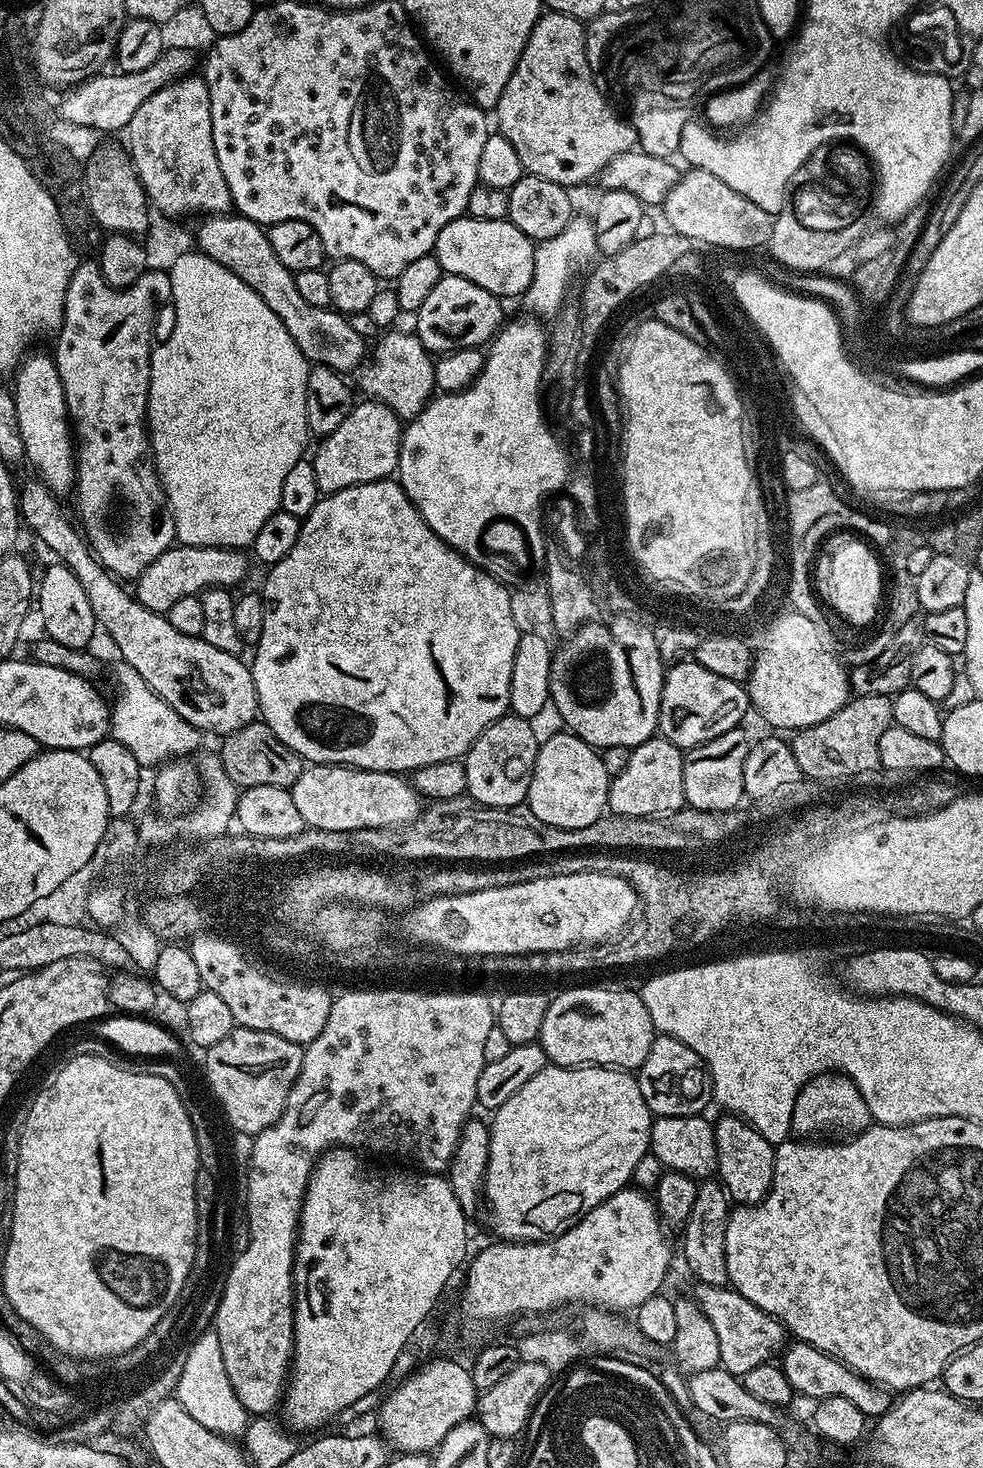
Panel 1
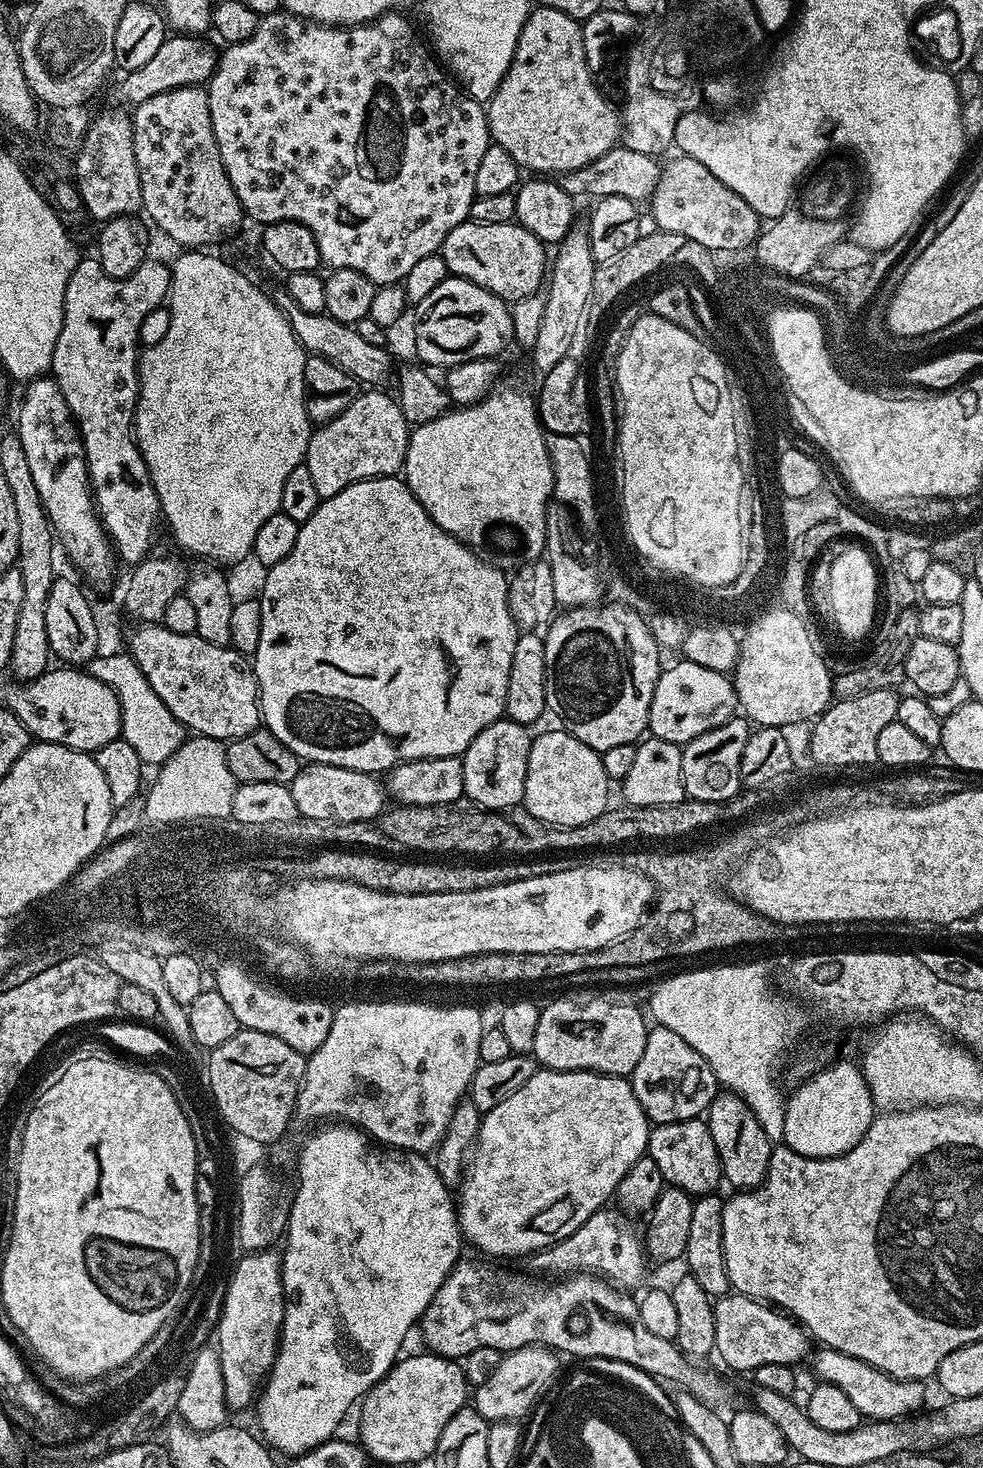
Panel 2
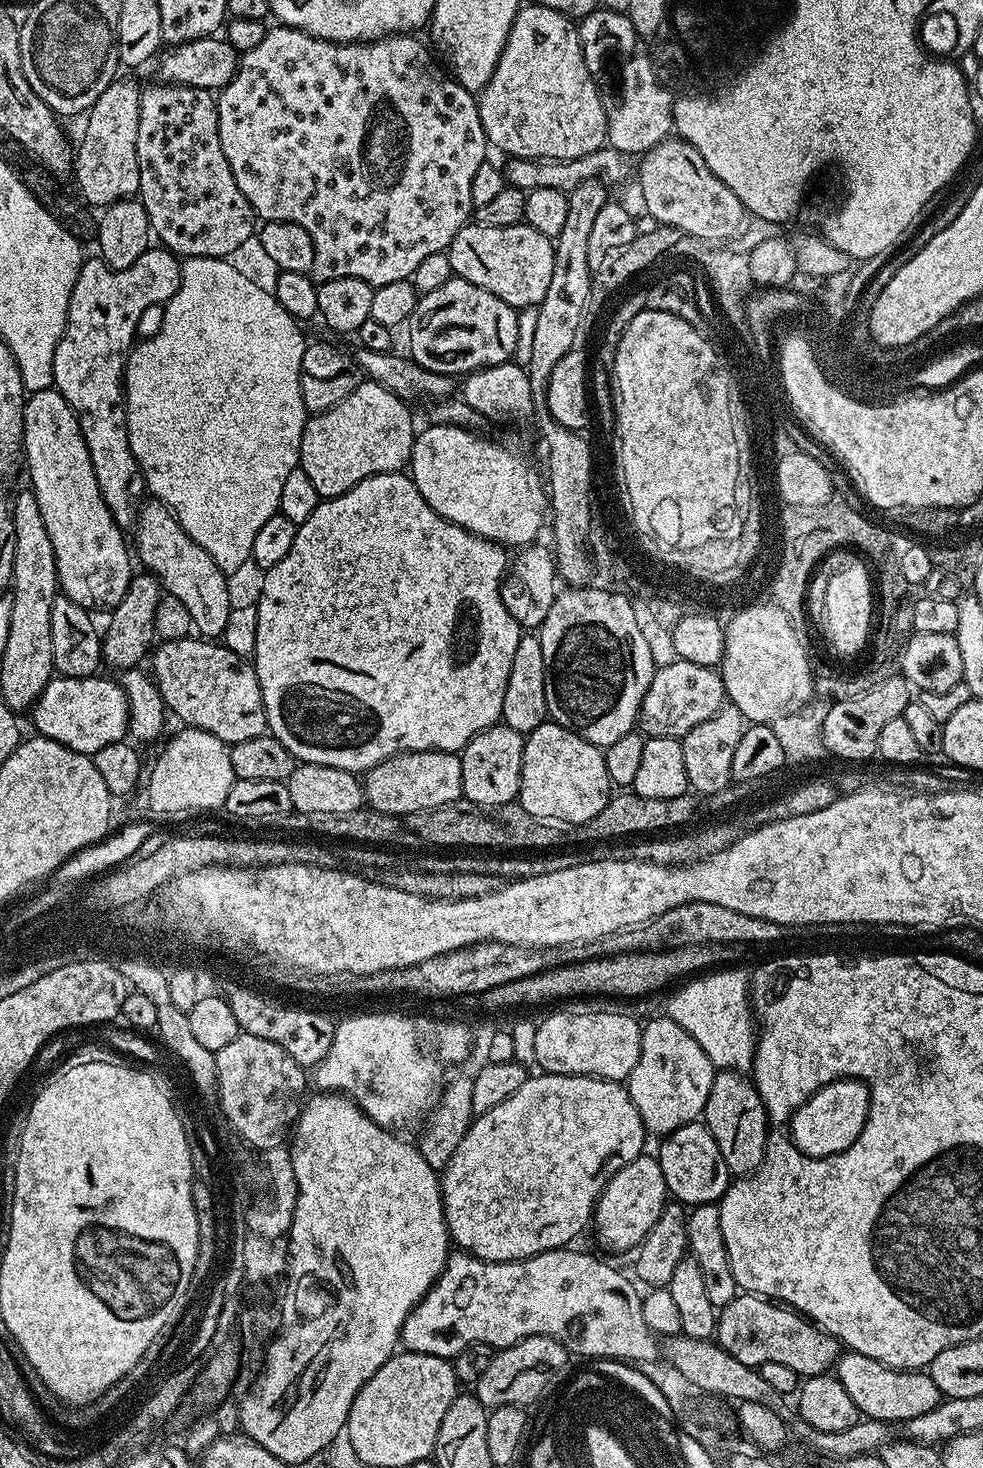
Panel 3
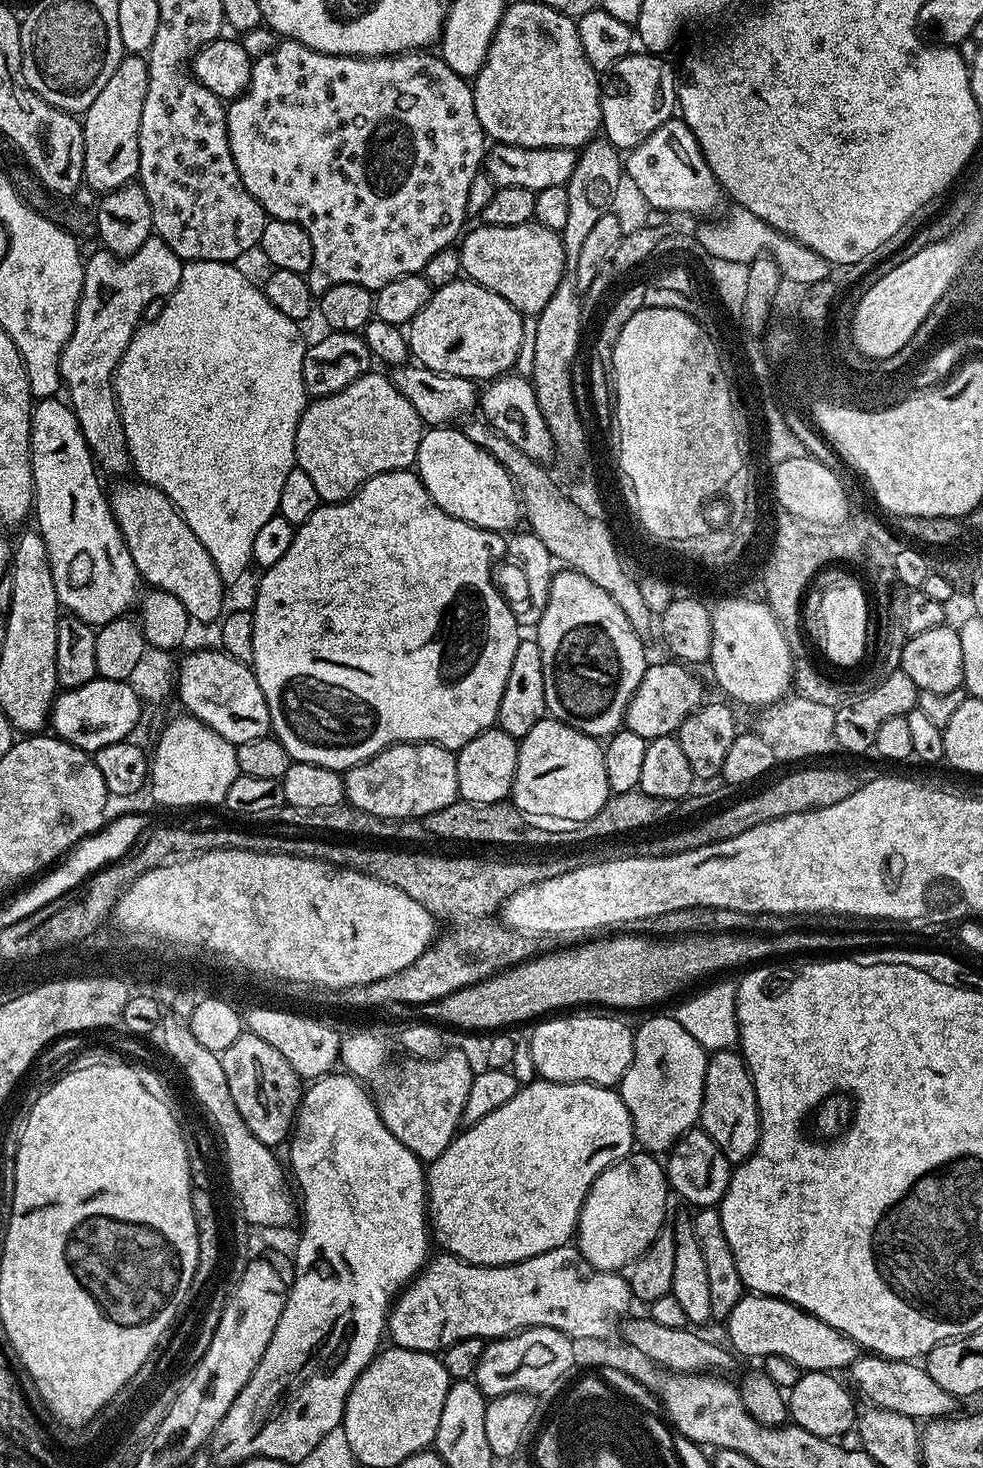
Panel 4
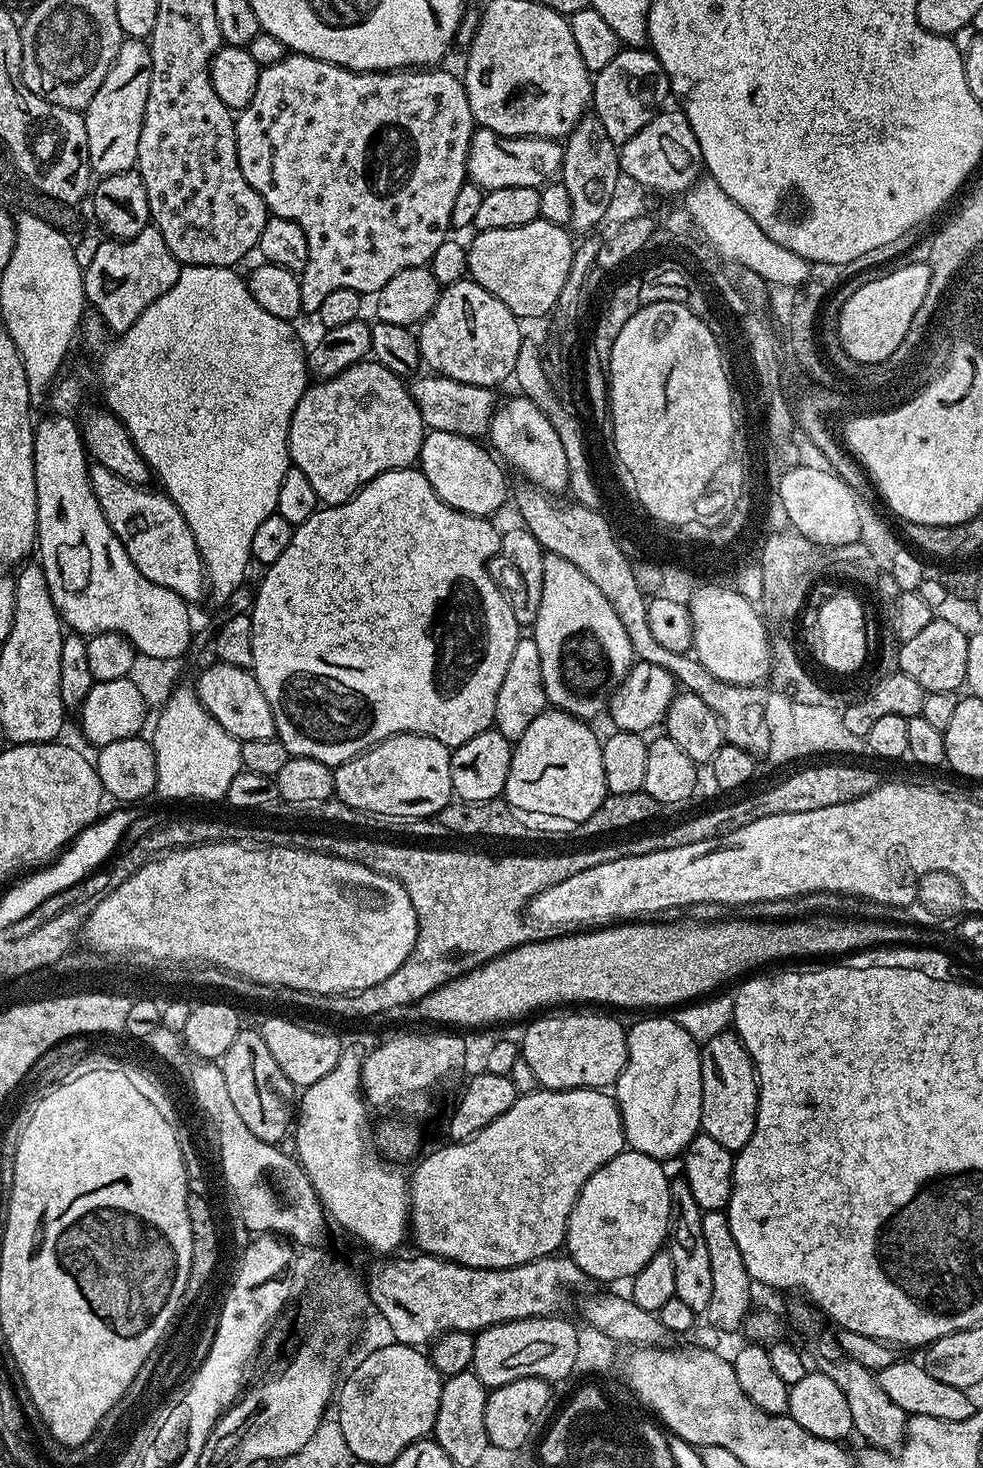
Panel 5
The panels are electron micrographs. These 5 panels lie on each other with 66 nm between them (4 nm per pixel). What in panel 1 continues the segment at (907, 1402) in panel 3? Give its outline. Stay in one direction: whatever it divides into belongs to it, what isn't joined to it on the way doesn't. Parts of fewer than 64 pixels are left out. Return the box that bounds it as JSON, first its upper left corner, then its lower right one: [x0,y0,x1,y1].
[778,1343,894,1418]

